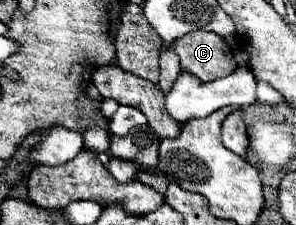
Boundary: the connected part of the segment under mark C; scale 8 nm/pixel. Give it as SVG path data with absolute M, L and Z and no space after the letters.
M193 31L175 41L181 69L197 75L201 81L215 81L235 71L237 63L229 45L215 33Z

